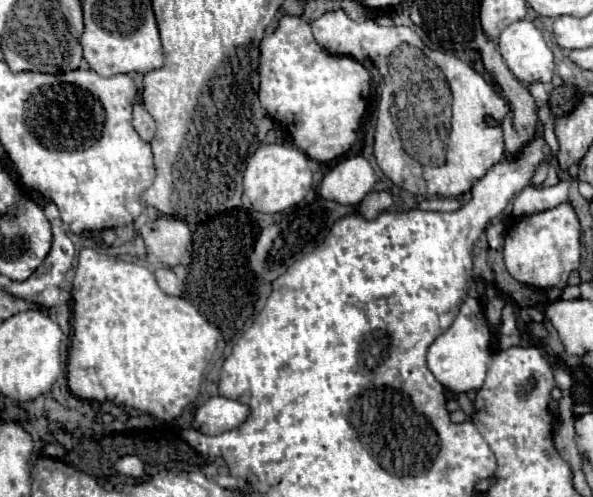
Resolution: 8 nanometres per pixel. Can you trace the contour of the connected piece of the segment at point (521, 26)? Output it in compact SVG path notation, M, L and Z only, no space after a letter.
M530 20L512 22L498 38L498 52L502 54L502 58L508 64L510 72L522 84L534 84L534 82L550 84L552 82L552 78L554 78L554 54L548 48L542 30L536 28L534 22L530 22Z

